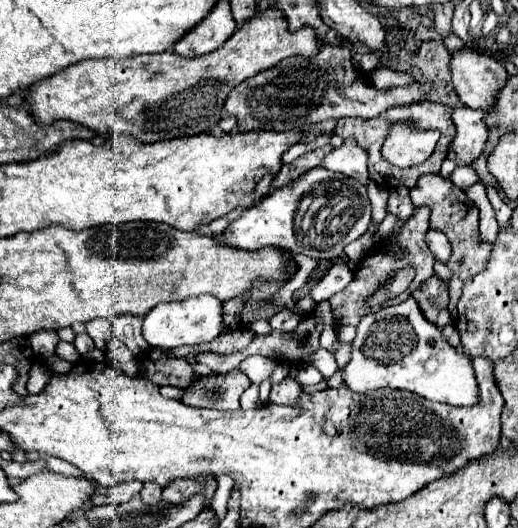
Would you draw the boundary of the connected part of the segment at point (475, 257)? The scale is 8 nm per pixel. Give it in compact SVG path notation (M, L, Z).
M425 174L423 178L419 178L417 186L411 190L411 202L413 206L429 206L431 208L431 218L429 218L429 226L433 230L441 230L451 244L451 258L447 262L449 270L451 270L451 278L449 278L449 314L453 324L457 322L457 302L459 302L459 290L463 286L463 282L473 276L479 274L479 270L483 270L483 266L487 264L487 254L491 254L491 244L483 242L479 236L479 208L467 198L467 194L463 190L459 190L451 180L441 178L439 174Z

